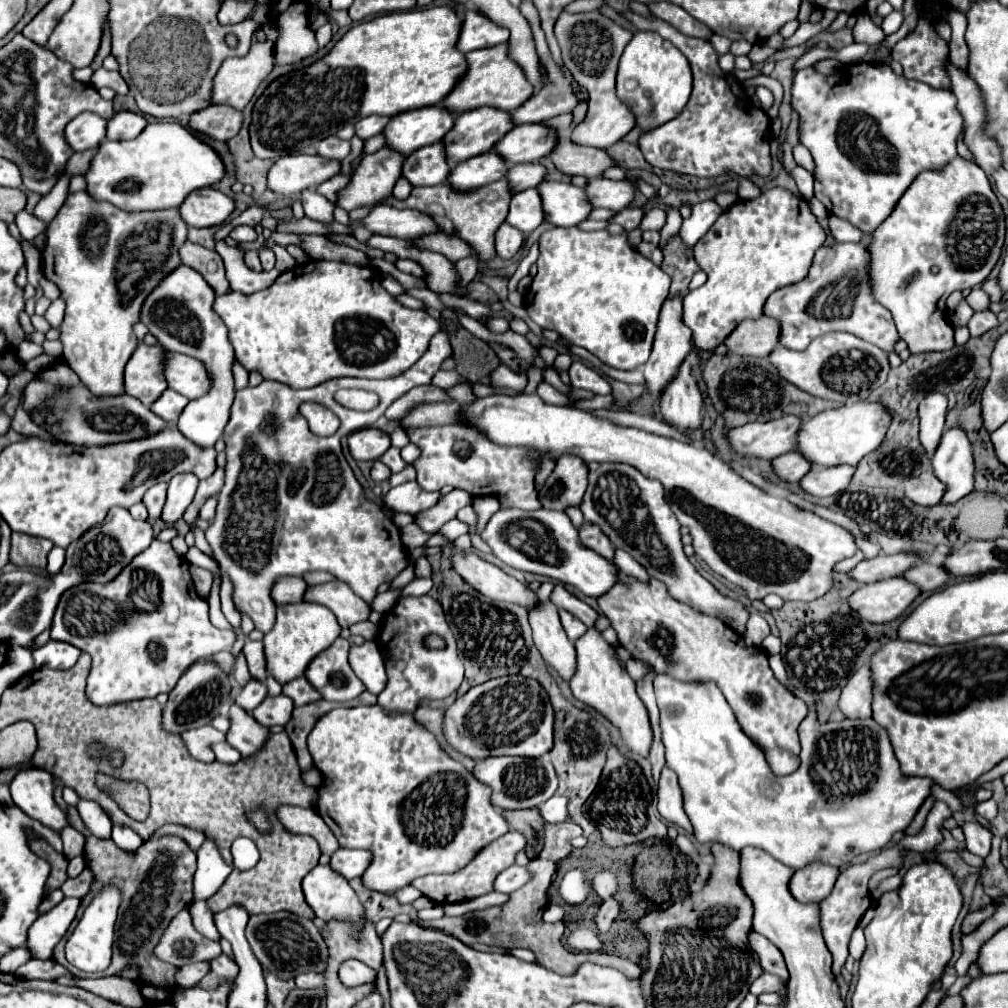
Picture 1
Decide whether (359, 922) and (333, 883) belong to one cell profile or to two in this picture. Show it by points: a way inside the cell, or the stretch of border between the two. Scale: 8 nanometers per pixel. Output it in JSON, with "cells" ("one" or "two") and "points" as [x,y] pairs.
{"cells":"one","points":[[344,902]]}

